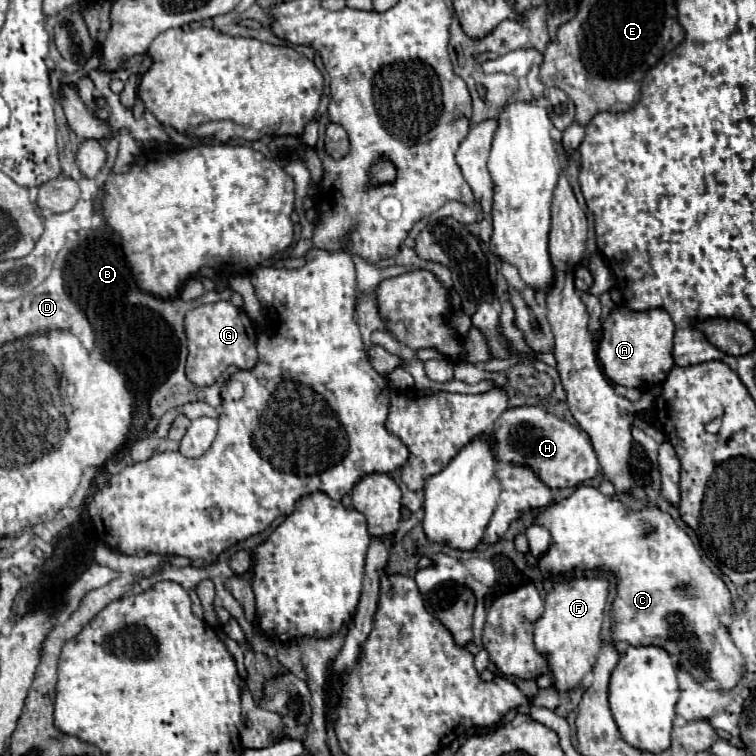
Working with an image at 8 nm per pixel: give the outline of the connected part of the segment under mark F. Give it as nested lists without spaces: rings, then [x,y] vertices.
[[[571,579],[557,583],[545,599],[545,611],[535,623],[535,649],[545,655],[551,675],[551,687],[559,693],[575,689],[583,675],[591,671],[601,649],[601,623],[607,601],[605,579]]]

